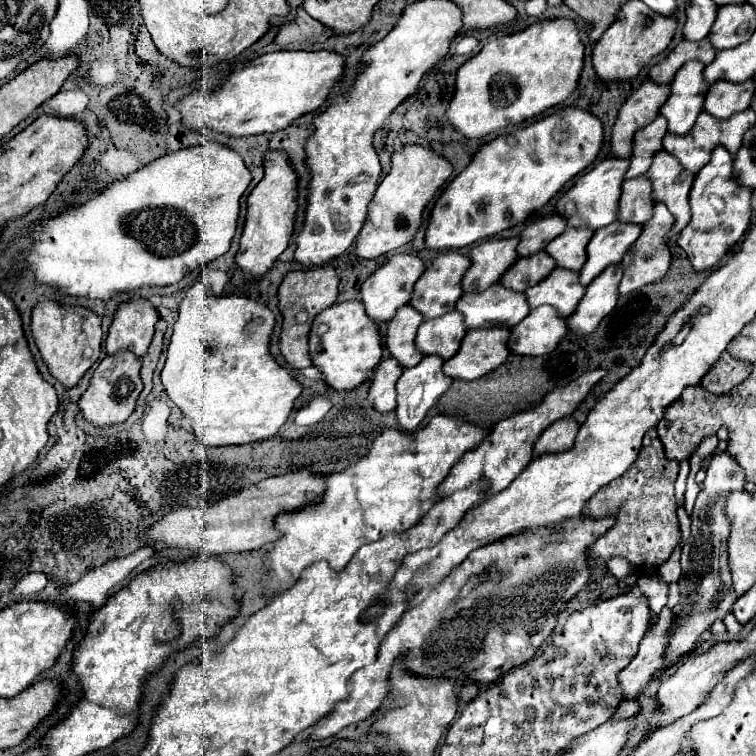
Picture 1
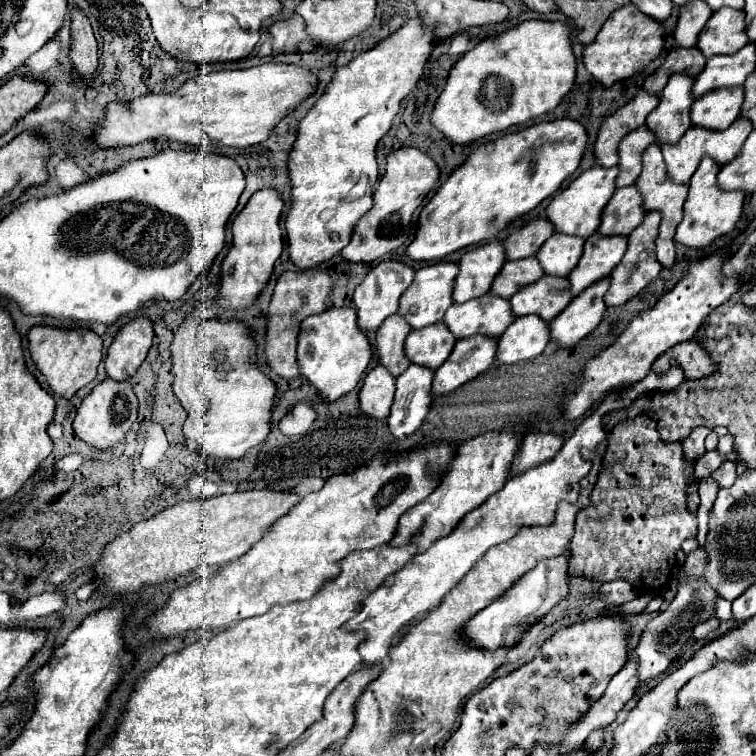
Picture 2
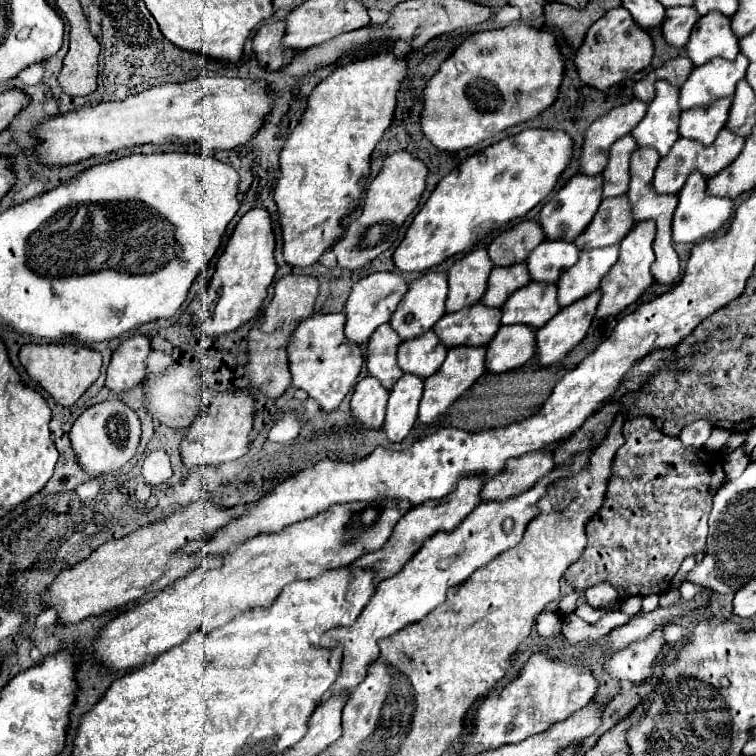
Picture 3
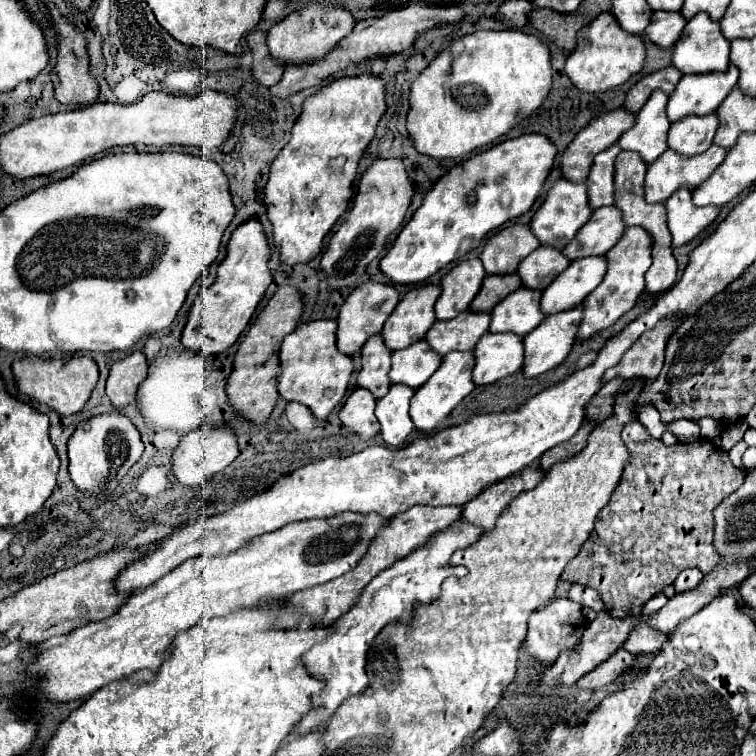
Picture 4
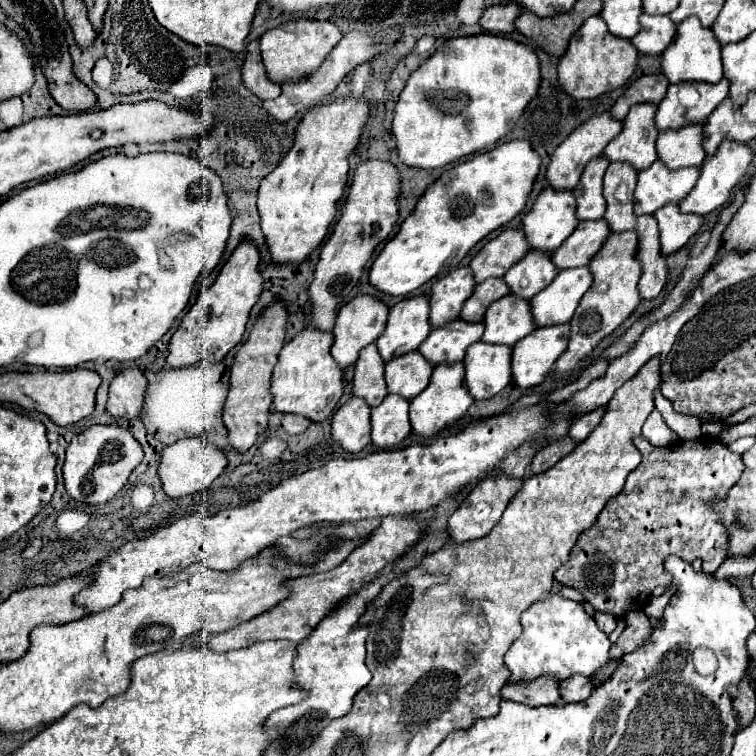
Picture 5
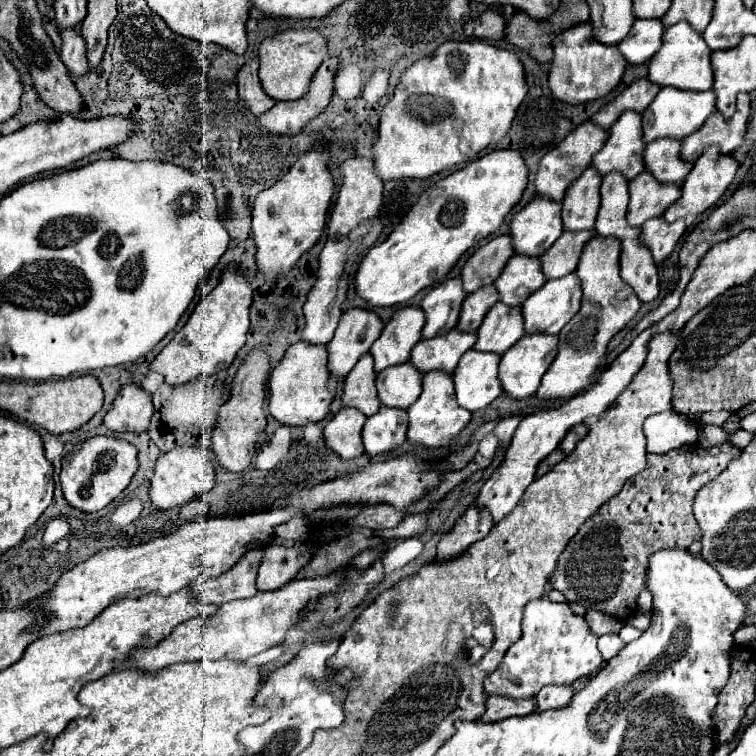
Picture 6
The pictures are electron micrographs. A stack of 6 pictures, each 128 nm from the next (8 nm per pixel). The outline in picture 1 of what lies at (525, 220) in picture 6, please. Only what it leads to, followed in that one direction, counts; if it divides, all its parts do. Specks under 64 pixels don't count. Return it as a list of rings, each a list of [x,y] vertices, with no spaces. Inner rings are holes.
[[[606,158],[596,168],[582,174],[574,182],[574,186],[564,196],[560,196],[558,202],[556,202],[556,210],[558,210],[560,218],[564,218],[570,228],[592,228],[592,230],[604,228],[610,222],[614,222],[616,210],[618,210],[620,186],[622,186],[622,180],[624,180],[628,166],[630,166],[628,160]]]

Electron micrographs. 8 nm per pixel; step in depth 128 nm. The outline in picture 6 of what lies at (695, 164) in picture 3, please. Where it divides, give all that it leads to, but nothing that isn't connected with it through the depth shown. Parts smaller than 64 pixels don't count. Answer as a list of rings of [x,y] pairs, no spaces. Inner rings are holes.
[[[642,172],[628,184],[630,188],[630,204],[626,212],[626,220],[630,226],[640,228],[646,220],[658,218],[664,210],[680,196],[680,188],[674,184],[662,186],[650,176],[650,172]]]

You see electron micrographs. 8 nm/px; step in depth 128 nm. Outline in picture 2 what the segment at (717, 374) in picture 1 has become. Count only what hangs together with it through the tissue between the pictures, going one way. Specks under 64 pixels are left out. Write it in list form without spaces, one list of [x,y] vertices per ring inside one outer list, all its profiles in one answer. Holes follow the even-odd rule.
[[[694,340],[676,344],[676,348],[670,348],[668,352],[664,352],[654,364],[652,364],[652,372],[664,372],[664,368],[668,368],[668,364],[672,364],[670,360],[676,360],[676,364],[680,364],[680,368],[684,368],[684,374],[688,378],[702,378],[712,374],[714,370],[714,362],[710,360],[710,356],[698,348],[698,344]]]

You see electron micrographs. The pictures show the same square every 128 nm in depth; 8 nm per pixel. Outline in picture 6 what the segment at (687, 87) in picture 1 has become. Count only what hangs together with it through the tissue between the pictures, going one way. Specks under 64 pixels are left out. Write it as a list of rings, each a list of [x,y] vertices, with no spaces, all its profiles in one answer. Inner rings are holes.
[[[624,112],[624,116],[620,116],[620,120],[616,120],[616,124],[608,130],[602,150],[592,156],[592,166],[600,172],[600,176],[618,170],[626,180],[632,180],[644,170],[644,148],[640,114]]]

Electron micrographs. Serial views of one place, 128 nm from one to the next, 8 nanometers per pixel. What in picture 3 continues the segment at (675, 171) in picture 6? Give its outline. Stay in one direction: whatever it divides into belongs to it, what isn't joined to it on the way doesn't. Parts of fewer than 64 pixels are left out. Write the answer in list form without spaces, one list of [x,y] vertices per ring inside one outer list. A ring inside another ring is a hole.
[[[724,98],[716,100],[716,104],[708,104],[708,108],[692,108],[688,112],[682,112],[678,128],[680,136],[710,146],[728,120],[730,104],[732,98]]]

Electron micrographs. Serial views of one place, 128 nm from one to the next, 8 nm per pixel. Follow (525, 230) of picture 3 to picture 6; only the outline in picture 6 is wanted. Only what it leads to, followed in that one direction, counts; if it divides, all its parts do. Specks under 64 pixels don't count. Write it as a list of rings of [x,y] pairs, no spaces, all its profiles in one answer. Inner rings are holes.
[[[498,236],[490,240],[488,244],[480,246],[464,264],[462,268],[462,282],[464,282],[464,292],[472,294],[482,286],[492,284],[510,256],[514,254],[512,250],[512,240],[510,236]]]

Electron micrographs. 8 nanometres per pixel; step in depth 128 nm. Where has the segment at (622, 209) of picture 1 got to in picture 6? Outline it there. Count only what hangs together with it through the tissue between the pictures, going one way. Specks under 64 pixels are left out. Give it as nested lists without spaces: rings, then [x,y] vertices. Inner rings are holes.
[[[584,230],[584,232],[564,232],[542,256],[542,272],[546,278],[562,278],[566,274],[572,274],[578,266],[578,258],[582,252],[582,246],[594,238],[594,230]]]

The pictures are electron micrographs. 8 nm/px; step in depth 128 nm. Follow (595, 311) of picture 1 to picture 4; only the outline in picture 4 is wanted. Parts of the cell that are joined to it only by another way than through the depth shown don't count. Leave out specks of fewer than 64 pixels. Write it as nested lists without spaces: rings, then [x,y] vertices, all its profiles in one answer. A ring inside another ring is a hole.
[[[582,306],[552,314],[542,324],[524,336],[524,366],[526,378],[538,378],[540,374],[556,368],[564,362],[572,350],[576,330],[582,318]]]

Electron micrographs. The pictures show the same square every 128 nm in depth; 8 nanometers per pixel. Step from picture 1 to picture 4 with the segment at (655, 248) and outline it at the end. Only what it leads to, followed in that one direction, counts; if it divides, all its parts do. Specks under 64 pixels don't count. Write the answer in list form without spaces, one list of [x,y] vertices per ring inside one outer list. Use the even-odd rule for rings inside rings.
[[[630,226],[624,230],[622,238],[604,254],[606,262],[608,262],[608,270],[602,278],[602,282],[598,284],[598,288],[594,292],[590,292],[586,296],[586,300],[582,302],[582,322],[578,328],[578,340],[586,340],[592,338],[596,332],[610,328],[622,314],[626,314],[638,300],[638,296],[644,290],[644,274],[652,264],[652,256],[650,256],[650,246],[652,246],[652,238],[650,234],[640,228],[640,226]]]

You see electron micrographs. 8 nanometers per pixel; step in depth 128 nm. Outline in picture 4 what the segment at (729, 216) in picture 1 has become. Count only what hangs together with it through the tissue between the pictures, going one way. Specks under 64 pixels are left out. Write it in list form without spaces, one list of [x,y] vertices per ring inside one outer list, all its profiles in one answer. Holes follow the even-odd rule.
[[[680,188],[666,202],[666,220],[672,234],[672,248],[684,246],[694,240],[708,224],[712,224],[720,212],[716,206],[696,208],[692,204],[690,188]]]

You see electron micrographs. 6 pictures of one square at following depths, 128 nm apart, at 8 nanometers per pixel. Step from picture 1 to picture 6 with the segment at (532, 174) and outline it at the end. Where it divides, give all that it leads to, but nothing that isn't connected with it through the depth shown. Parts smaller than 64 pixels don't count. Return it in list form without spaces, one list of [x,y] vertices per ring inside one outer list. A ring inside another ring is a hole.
[[[494,150],[478,160],[472,160],[470,164],[466,164],[466,168],[460,168],[450,176],[438,180],[432,188],[420,194],[418,202],[400,220],[392,234],[384,242],[372,246],[370,252],[362,258],[356,274],[356,294],[370,306],[394,306],[408,302],[428,286],[440,284],[452,270],[452,266],[458,262],[458,258],[468,248],[480,242],[480,236],[484,240],[488,234],[496,232],[502,226],[506,214],[520,200],[526,184],[528,170],[522,156],[516,150]]]

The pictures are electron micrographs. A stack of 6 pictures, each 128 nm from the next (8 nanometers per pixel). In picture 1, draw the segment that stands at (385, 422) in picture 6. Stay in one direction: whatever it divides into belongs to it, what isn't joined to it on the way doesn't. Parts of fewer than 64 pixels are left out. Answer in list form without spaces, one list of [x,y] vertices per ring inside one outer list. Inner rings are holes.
[[[424,356],[420,360],[420,364],[406,368],[396,384],[396,392],[398,392],[398,406],[396,406],[396,418],[398,418],[398,428],[404,432],[414,432],[420,422],[424,420],[424,416],[428,414],[428,410],[436,404],[436,400],[448,390],[448,386],[452,384],[450,378],[446,378],[442,374],[442,364],[444,360],[440,356]]]

